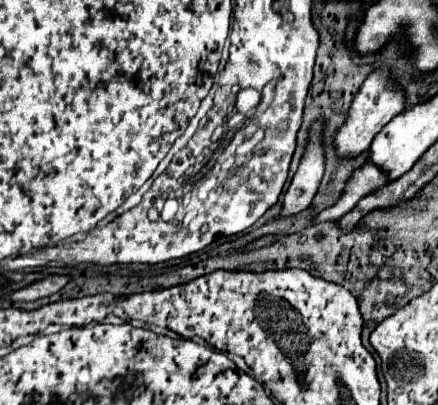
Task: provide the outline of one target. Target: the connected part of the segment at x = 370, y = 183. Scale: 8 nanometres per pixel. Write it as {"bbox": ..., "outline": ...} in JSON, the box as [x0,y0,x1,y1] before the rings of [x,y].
{"bbox":[316,163,386,223],"outline":[[[366,163],[362,169],[354,171],[354,175],[350,177],[350,181],[346,183],[346,189],[340,197],[340,201],[330,207],[330,209],[324,209],[318,217],[316,217],[316,223],[318,221],[334,221],[338,217],[342,217],[344,213],[348,213],[362,197],[366,197],[370,191],[382,187],[386,183],[386,175],[380,173],[378,167],[374,167],[372,163]]]}

